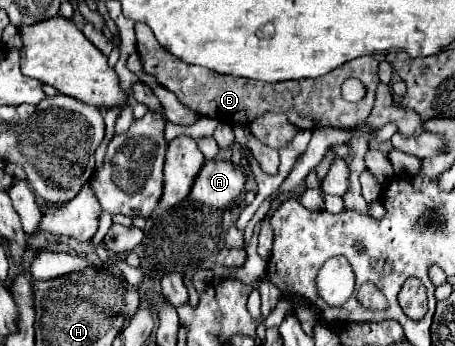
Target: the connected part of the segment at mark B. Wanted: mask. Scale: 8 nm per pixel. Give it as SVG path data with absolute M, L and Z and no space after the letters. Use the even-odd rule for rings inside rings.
M136 24L136 52L142 60L142 70L158 80L160 86L168 88L176 98L194 110L200 116L216 118L218 122L230 124L230 126L248 126L256 120L256 116L262 116L266 112L280 112L284 114L296 128L300 130L314 130L314 128L356 128L366 122L366 118L372 112L374 106L374 92L380 84L378 78L378 62L374 56L360 56L354 58L336 70L328 72L320 78L304 78L304 80L288 80L278 84L266 84L258 80L244 80L236 76L224 76L218 72L212 72L208 68L184 64L176 60L176 56L168 54L154 38L152 30L144 24ZM348 78L358 78L366 86L366 96L360 102L348 104L342 94L340 86Z

